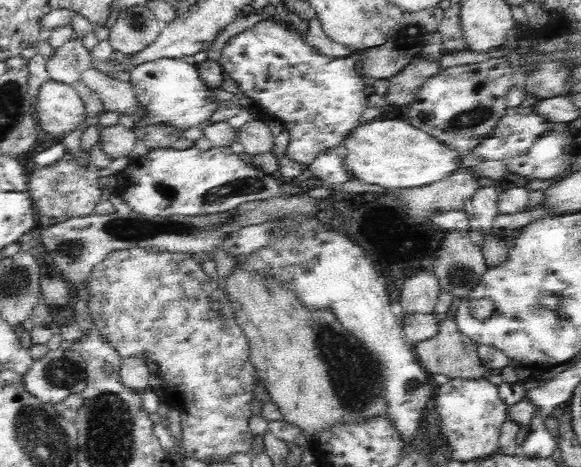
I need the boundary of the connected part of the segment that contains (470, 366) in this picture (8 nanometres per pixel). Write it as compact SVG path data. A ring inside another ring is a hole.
M447 316L439 324L439 334L425 342L413 344L413 351L420 365L432 375L443 374L447 378L461 380L481 380L487 375L488 369L484 366L476 351L476 343L461 334L456 320Z

